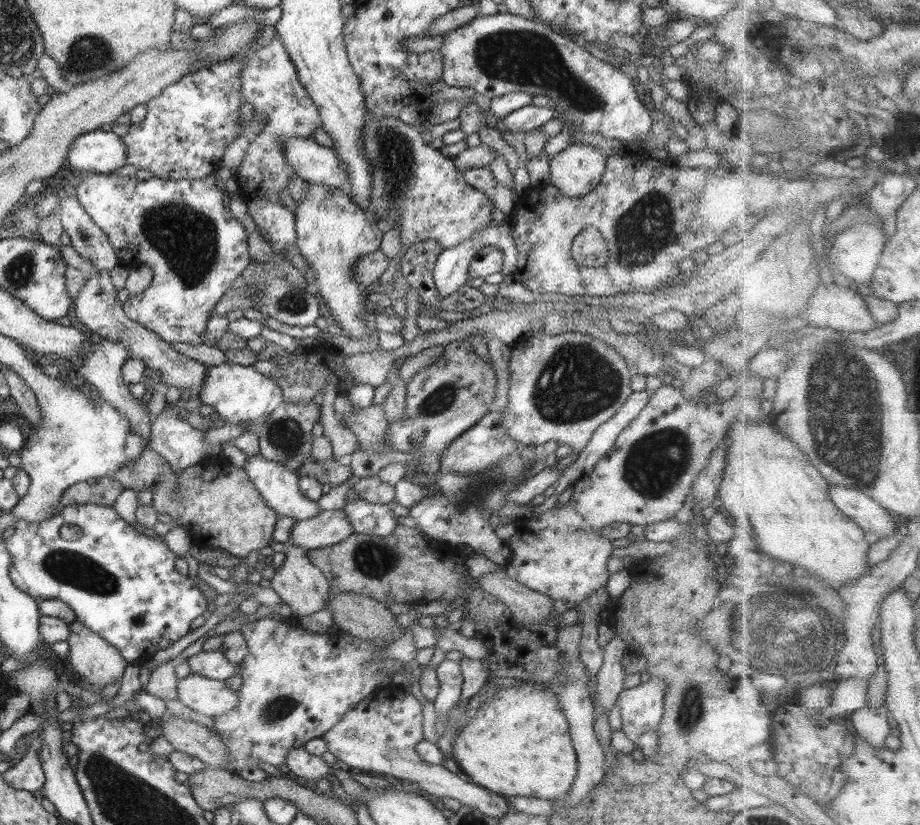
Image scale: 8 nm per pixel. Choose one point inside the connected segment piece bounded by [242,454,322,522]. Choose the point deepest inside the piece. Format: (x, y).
(279, 487)

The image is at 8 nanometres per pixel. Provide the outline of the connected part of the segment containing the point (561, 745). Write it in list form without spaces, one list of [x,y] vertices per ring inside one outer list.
[[[522,682],[502,688],[484,701],[481,710],[453,740],[452,756],[468,780],[501,797],[534,796],[554,801],[565,797],[577,777],[577,754],[570,742],[569,725],[563,708],[546,683]]]

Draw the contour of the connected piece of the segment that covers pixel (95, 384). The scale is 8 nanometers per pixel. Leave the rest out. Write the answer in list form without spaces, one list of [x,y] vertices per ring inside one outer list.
[[[102,339],[100,343],[94,343],[91,349],[82,356],[80,368],[77,369],[77,376],[84,378],[84,381],[92,388],[95,388],[100,395],[104,397],[116,410],[125,416],[131,424],[131,429],[135,435],[143,440],[146,449],[149,448],[150,436],[150,411],[147,408],[148,403],[143,399],[138,399],[130,393],[130,386],[124,383],[122,376],[123,364],[129,359],[130,353],[127,346],[122,341],[114,339]]]

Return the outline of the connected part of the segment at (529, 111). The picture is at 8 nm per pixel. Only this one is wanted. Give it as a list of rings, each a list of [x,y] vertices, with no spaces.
[[[526,106],[508,114],[499,121],[497,127],[502,131],[510,131],[512,134],[520,132],[532,132],[540,126],[554,119],[556,112],[540,106]]]

